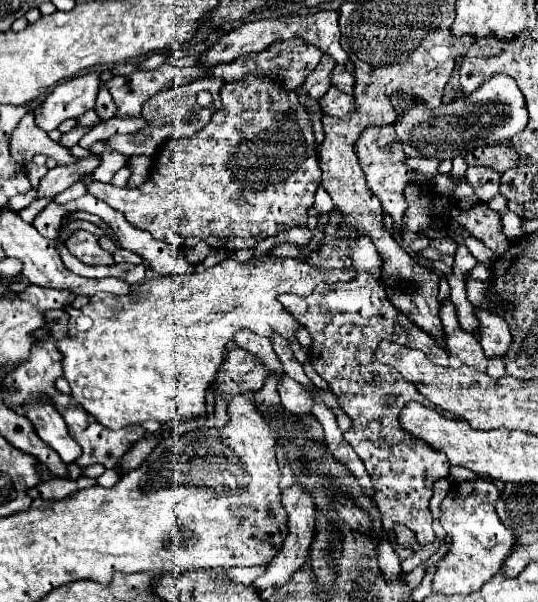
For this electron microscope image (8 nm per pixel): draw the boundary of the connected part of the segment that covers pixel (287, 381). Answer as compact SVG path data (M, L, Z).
M285 376L279 382L279 396L281 396L281 404L287 412L291 414L309 414L315 402L325 404L327 408L339 408L339 400L333 392L327 390L319 390L319 388L303 388L301 384L297 384L293 378Z

